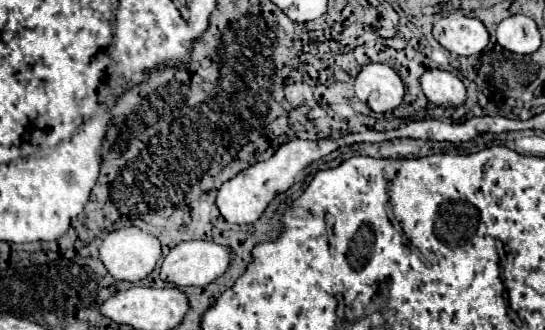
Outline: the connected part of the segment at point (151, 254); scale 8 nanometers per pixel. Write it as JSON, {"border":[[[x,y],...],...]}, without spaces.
{"border":[[[140,227],[110,231],[100,245],[100,259],[118,281],[140,281],[160,259],[160,241]]]}

